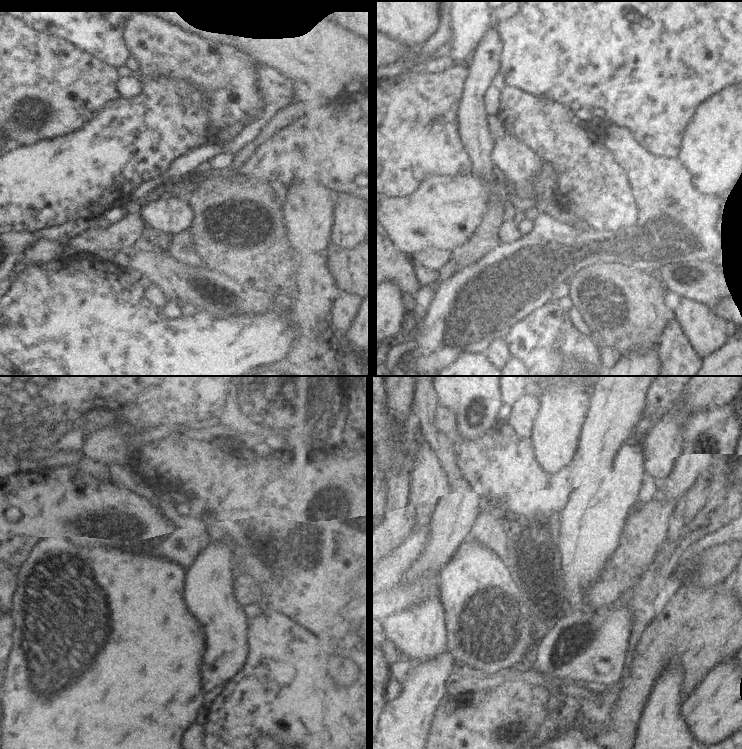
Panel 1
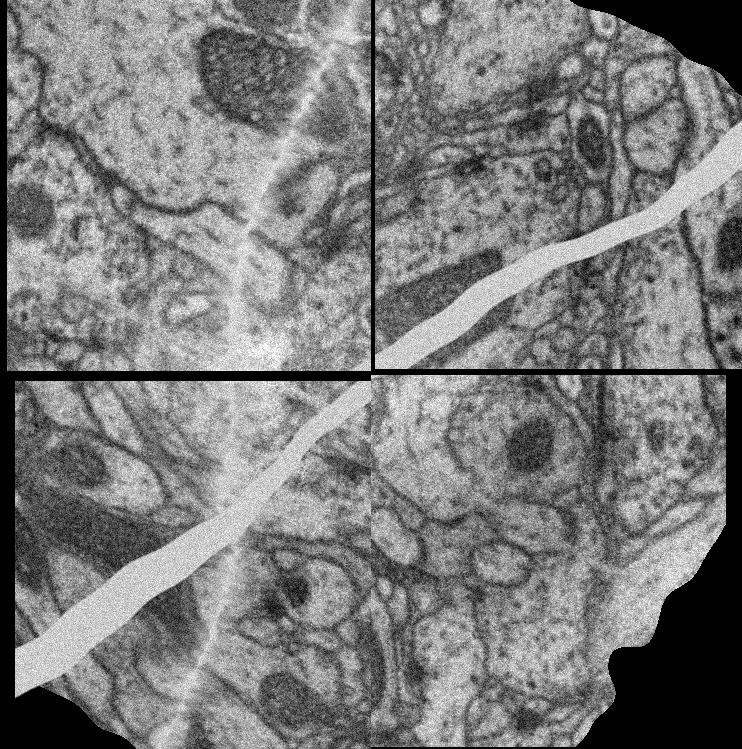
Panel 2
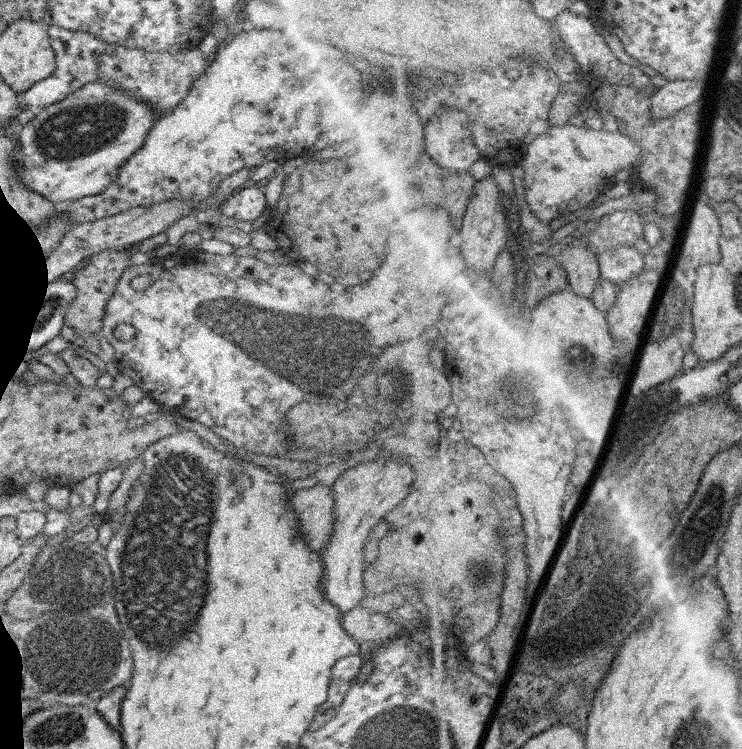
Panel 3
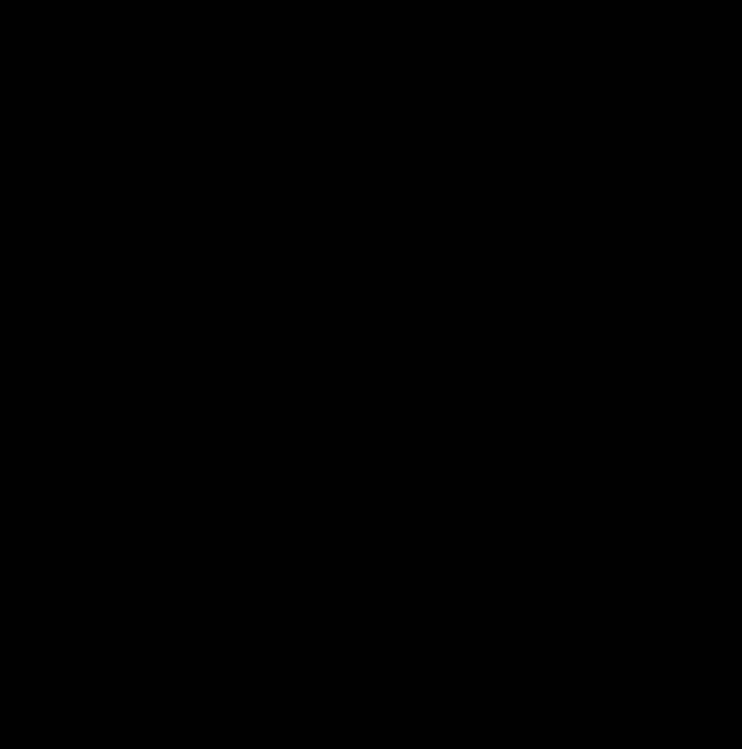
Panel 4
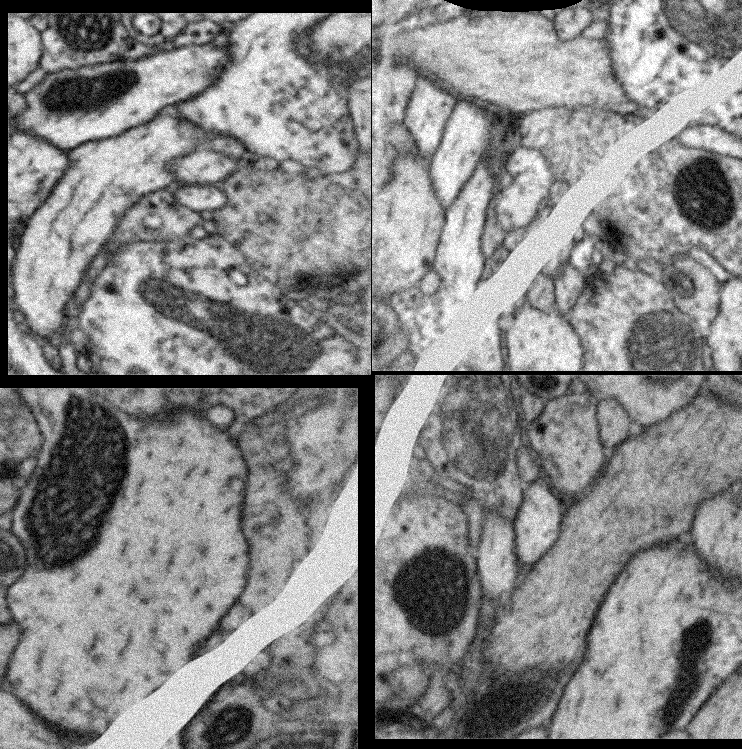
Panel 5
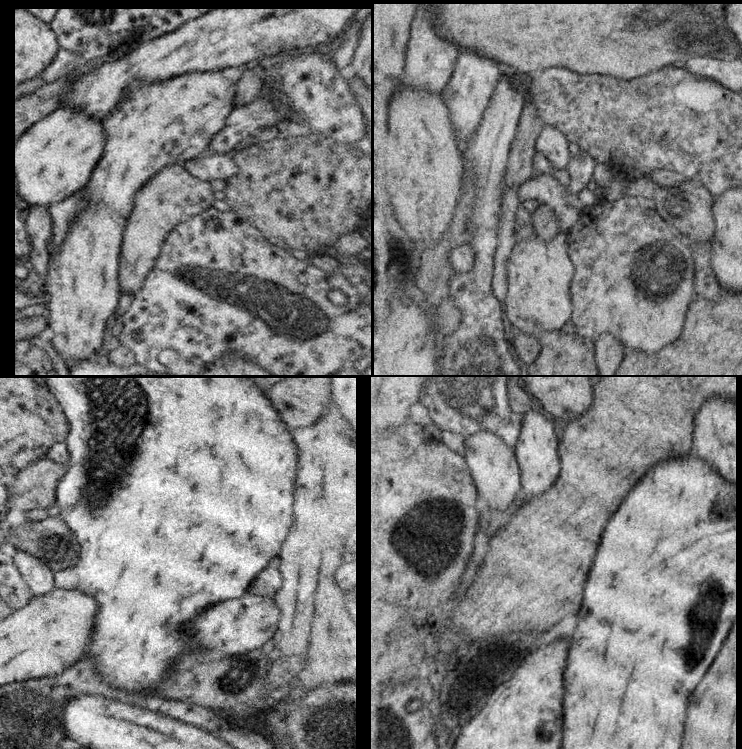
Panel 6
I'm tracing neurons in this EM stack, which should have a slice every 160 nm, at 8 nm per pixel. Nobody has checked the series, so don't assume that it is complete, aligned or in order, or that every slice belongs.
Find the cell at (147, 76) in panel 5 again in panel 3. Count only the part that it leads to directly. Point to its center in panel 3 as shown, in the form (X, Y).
(72, 151)

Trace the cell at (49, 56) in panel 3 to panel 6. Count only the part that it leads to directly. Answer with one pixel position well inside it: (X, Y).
(20, 46)

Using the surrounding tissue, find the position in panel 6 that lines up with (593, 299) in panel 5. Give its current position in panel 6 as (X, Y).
(586, 238)

